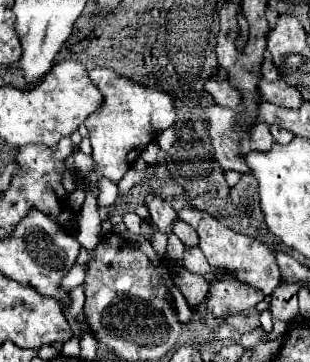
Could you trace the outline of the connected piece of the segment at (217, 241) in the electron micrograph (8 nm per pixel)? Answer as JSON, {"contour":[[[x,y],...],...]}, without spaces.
{"contour":[[[181,209],[177,215],[179,215],[179,219],[189,223],[191,227],[195,227],[195,231],[199,235],[199,249],[203,251],[203,255],[207,257],[207,261],[213,267],[221,267],[221,269],[233,271],[235,279],[261,289],[265,295],[271,295],[273,289],[281,283],[281,275],[279,275],[277,261],[275,261],[275,253],[265,243],[231,231],[229,227],[225,227],[223,223],[219,223],[215,217],[211,217],[205,211]]]}

